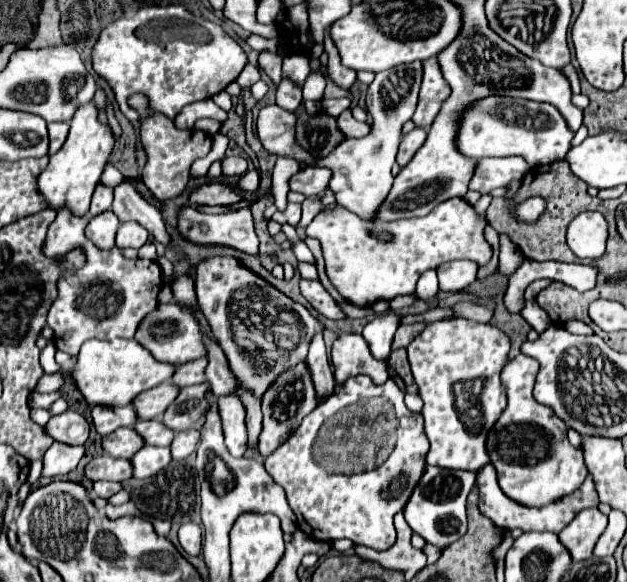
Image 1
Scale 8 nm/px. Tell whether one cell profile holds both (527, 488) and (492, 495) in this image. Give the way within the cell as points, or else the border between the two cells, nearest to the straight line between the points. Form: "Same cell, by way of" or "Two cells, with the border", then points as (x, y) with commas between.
Two cells, with the border (494, 467), (498, 484), (510, 500), (514, 500), (514, 502), (523, 504), (528, 508), (543, 508), (550, 504)

